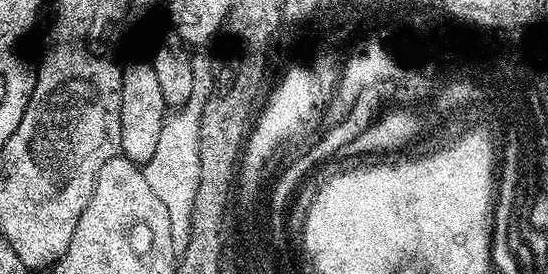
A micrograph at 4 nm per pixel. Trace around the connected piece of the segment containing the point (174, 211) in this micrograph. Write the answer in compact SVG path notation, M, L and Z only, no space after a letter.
M201 61L194 64L194 88L192 97L167 118L160 129L160 141L156 141L156 153L145 163L144 170L152 193L160 197L168 213L168 225L172 225L172 245L175 252L182 252L190 240L192 205L196 201L196 189L200 185L200 121L206 98L215 90L214 75L210 67Z

